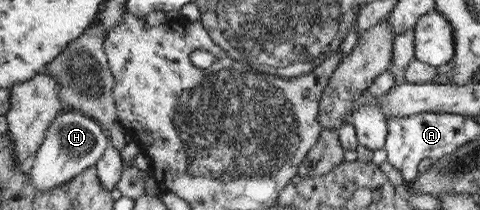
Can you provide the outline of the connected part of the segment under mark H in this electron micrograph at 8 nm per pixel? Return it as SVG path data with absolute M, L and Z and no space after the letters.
M65 109L50 123L46 139L35 154L34 165L28 173L33 180L33 188L46 192L71 181L84 169L96 165L109 144L109 136L94 118L79 111Z

